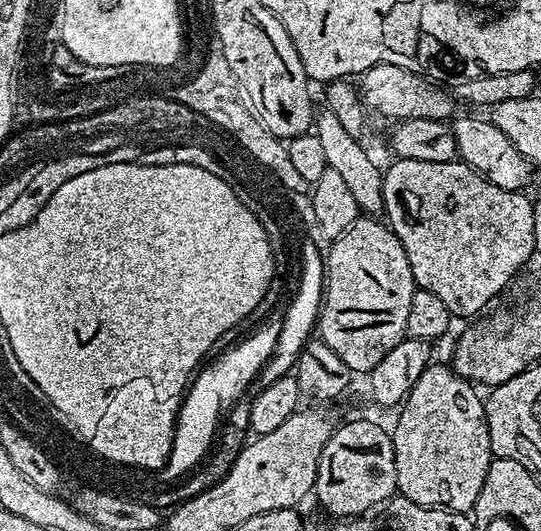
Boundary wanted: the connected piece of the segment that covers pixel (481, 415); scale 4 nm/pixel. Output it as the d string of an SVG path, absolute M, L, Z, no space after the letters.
M433 362L418 377L414 389L399 408L396 428L390 434L394 445L396 489L419 507L442 507L468 513L482 493L482 481L493 461L490 429L484 399L469 380L451 366Z

